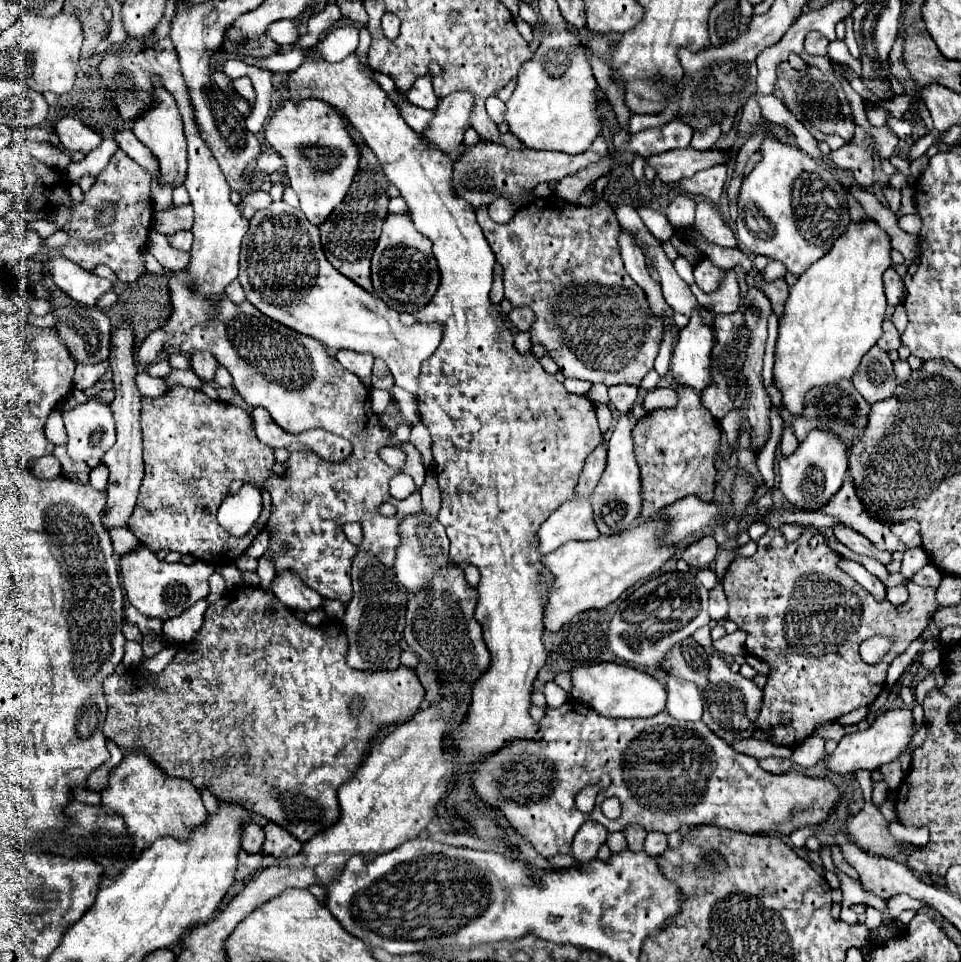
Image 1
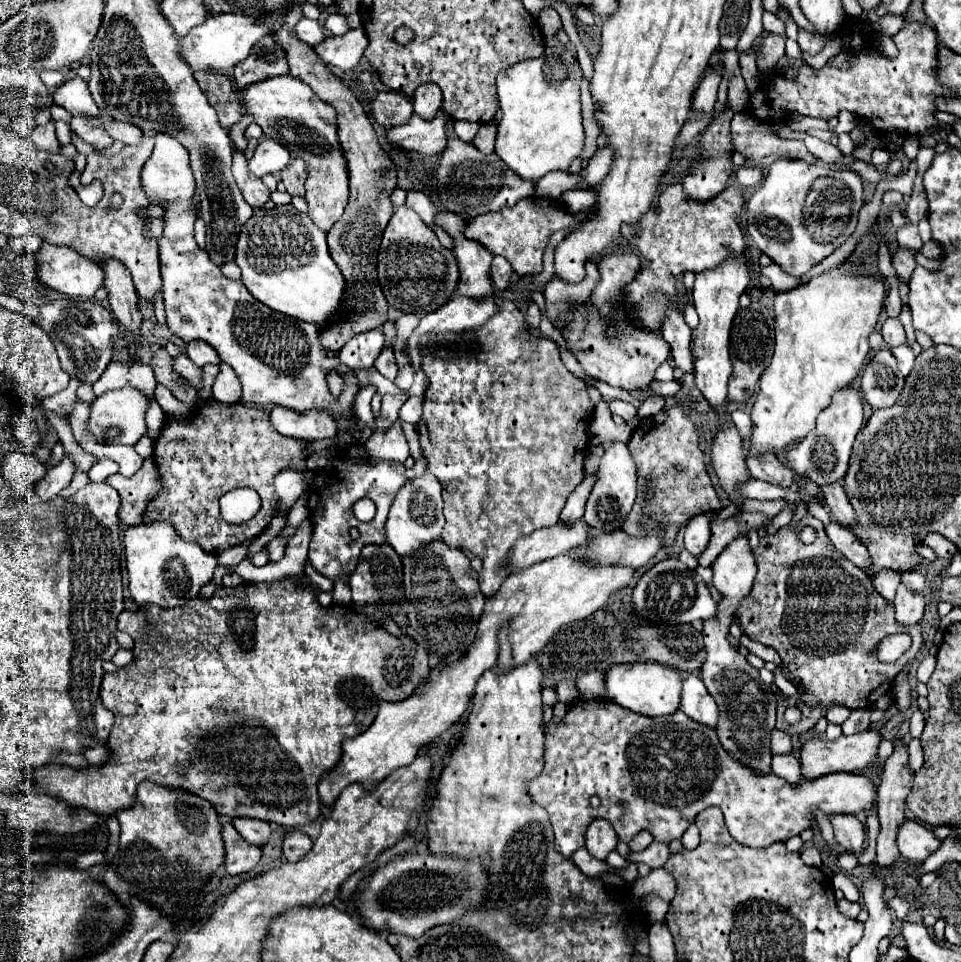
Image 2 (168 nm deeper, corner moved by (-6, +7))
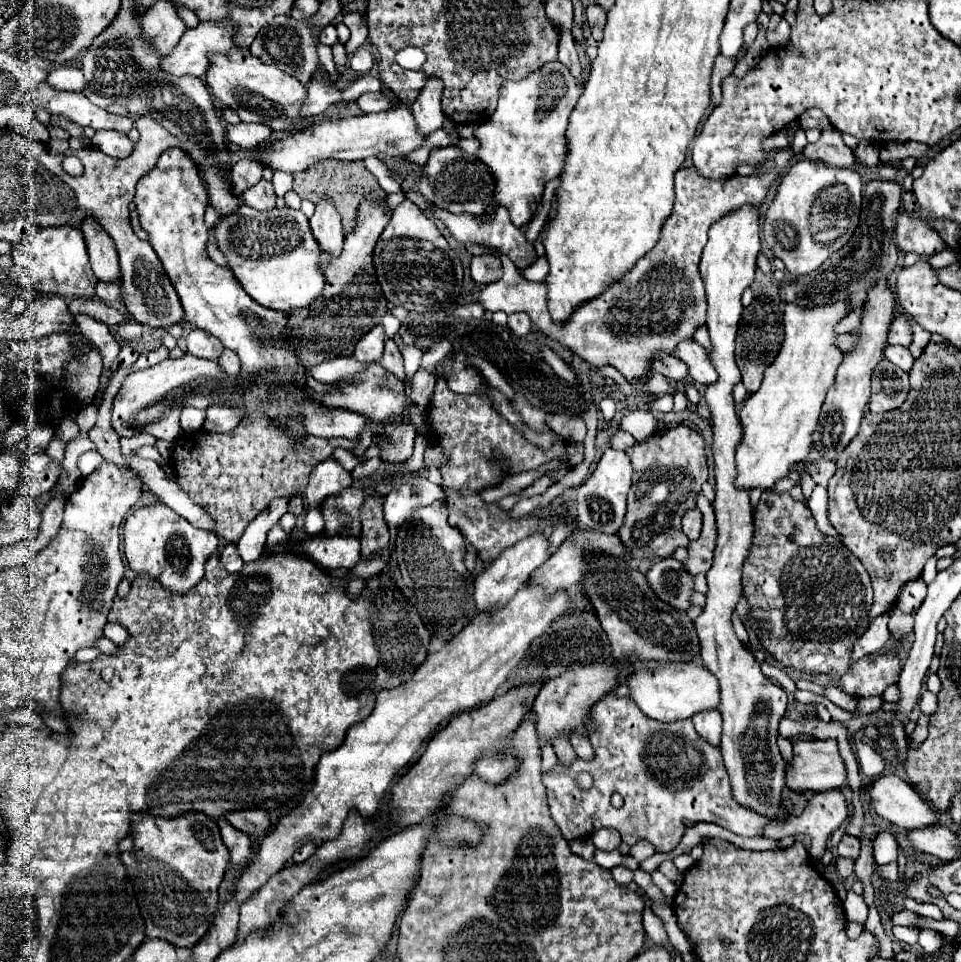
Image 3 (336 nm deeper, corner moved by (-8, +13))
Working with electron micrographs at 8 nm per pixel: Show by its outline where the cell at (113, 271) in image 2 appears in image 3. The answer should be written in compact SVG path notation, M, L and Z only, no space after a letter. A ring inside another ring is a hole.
M85 217L81 231L85 235L89 261L93 267L93 273L99 281L115 281L119 279L119 255L115 249L113 239L103 231L103 227L93 221L93 217Z

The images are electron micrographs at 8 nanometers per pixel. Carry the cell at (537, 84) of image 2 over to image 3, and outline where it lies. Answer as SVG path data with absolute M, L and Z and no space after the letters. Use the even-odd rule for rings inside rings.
M559 61L543 65L523 81L503 83L497 111L485 123L473 127L473 137L481 143L477 159L491 169L495 179L491 205L485 209L479 221L491 221L497 207L507 207L511 221L517 227L523 227L533 219L545 183L559 177L563 171L567 153L565 129L581 93L583 87L577 85L569 69Z

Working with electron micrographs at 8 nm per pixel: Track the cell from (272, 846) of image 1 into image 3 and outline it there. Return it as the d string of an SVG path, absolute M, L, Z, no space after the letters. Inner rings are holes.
M305 843L305 845L293 855L293 861L295 861L295 863L305 863L305 861L315 853L315 849L317 849L315 843Z

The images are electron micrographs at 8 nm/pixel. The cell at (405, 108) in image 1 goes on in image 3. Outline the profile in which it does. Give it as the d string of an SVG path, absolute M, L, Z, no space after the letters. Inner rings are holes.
M365 93L357 99L357 105L363 113L377 113L393 107L393 103L383 93Z

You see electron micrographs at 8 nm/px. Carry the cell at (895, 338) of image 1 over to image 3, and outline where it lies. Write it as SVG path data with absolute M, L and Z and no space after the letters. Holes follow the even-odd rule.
M897 315L889 333L889 345L901 345L901 347L909 347L913 341L913 331L909 325L907 315Z

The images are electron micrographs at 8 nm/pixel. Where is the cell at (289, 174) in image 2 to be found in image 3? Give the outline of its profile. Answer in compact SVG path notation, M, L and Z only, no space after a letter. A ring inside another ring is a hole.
M325 159L321 163L313 163L309 169L295 173L293 175L293 191L301 197L301 199L309 199L313 203L331 199L335 209L341 215L341 223L343 223L343 235L349 235L355 229L357 223L357 207L361 203L361 199L369 199L373 203L383 201L387 195L385 191L379 187L377 179L365 169L363 161L337 161L337 159Z

